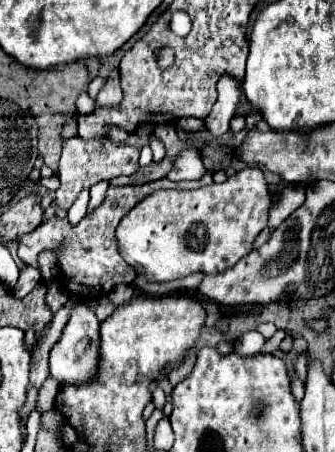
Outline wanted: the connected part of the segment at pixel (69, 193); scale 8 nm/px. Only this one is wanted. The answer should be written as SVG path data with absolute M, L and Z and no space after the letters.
M79 136L65 140L63 144L63 156L59 160L59 180L61 186L55 190L55 204L63 210L69 210L71 204L77 200L81 190L91 188L93 184L101 180L109 180L115 176L131 176L139 170L139 150L133 146L113 146L111 140L95 138L95 140L83 140Z

